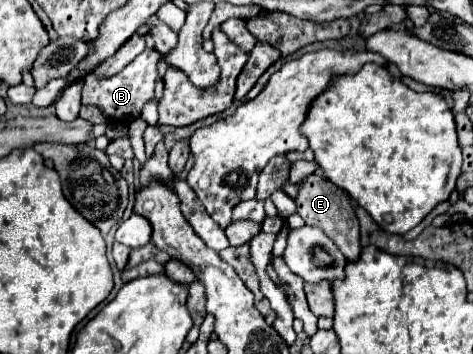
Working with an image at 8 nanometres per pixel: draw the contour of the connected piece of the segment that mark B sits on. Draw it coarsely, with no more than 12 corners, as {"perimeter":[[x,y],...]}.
{"perimeter":[[147,47],[111,77],[87,75],[81,105],[113,123],[141,117],[161,53]]}

